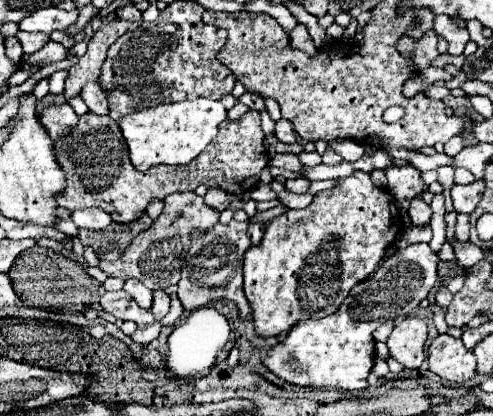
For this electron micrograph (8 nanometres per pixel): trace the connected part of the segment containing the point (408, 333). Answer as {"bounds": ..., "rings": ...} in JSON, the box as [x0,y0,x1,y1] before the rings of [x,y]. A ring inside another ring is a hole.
{"bounds":[388,318,426,370],"rings":[[[404,318],[388,338],[388,350],[394,360],[404,368],[418,370],[424,362],[424,344],[426,344],[426,324],[420,318]]]}

